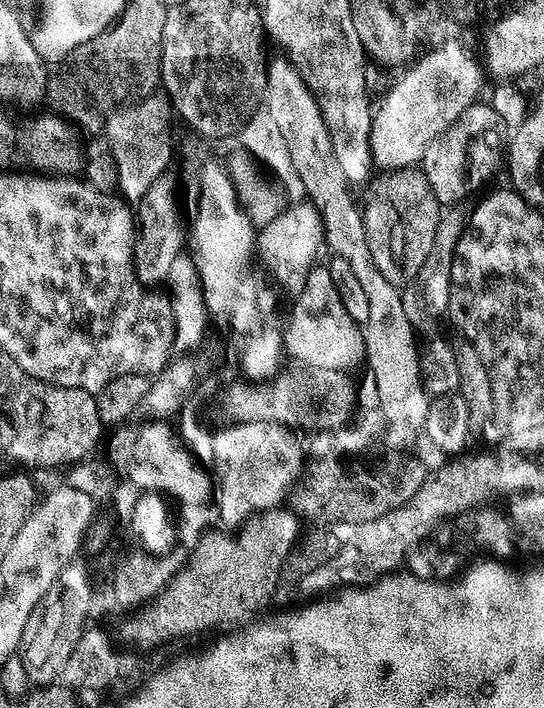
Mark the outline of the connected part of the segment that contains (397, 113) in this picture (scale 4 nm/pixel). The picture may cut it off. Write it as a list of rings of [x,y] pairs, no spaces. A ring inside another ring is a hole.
[[[460,34],[448,36],[438,50],[415,59],[412,66],[410,64],[405,67],[393,79],[394,84],[372,114],[369,144],[373,165],[377,169],[384,168],[383,171],[393,172],[415,167],[425,153],[426,146],[438,134],[442,134],[464,110],[477,103],[478,93],[473,73],[467,67],[464,69],[464,55],[470,46],[463,38]]]

